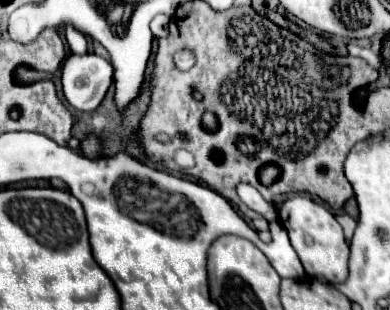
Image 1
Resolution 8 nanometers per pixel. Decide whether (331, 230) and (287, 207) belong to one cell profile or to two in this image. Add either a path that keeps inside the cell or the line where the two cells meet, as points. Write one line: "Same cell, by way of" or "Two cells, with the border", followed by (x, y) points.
Same cell, by way of (310, 230), (298, 210)

